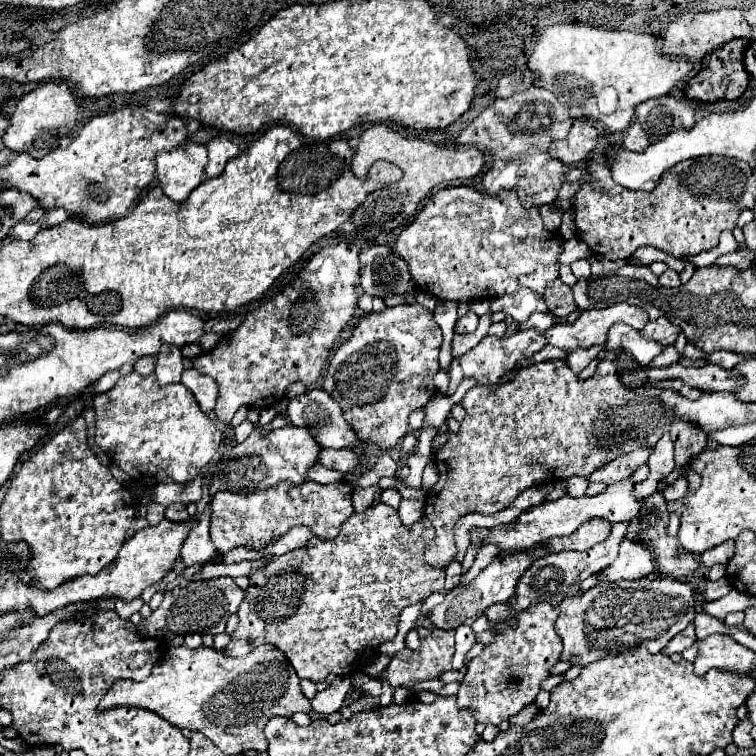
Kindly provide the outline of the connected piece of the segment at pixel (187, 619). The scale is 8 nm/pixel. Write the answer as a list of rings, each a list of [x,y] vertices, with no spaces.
[[[221,577],[213,581],[189,581],[181,589],[181,595],[177,597],[177,601],[173,603],[167,615],[167,627],[177,635],[187,635],[187,633],[217,635],[225,631],[225,623],[229,615],[237,613],[243,597],[245,597],[245,591],[237,587],[237,583],[231,577]]]

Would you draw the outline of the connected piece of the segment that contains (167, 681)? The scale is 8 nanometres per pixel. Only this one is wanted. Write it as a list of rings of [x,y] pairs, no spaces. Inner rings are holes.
[[[261,645],[245,657],[229,657],[213,647],[171,647],[165,659],[153,667],[145,681],[117,679],[99,707],[133,705],[155,711],[169,723],[199,731],[209,737],[223,753],[267,751],[263,727],[271,717],[293,717],[293,713],[311,713],[311,701],[303,695],[299,677],[283,651],[273,645]]]

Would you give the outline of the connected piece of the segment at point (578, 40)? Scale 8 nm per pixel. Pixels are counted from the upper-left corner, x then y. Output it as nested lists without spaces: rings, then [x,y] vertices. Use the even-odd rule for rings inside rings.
[[[555,23],[553,27],[547,27],[531,47],[527,69],[535,75],[533,85],[549,89],[561,103],[571,107],[569,115],[573,119],[597,119],[605,123],[609,131],[619,133],[629,125],[633,115],[625,103],[639,105],[643,101],[667,95],[691,73],[693,65],[663,57],[655,49],[655,37],[647,33],[607,31],[603,27],[583,23]],[[603,87],[615,87],[619,95],[619,107],[611,115],[603,115],[597,109],[597,93]]]

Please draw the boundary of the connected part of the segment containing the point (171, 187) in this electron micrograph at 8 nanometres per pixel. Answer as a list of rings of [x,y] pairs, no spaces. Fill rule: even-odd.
[[[187,143],[157,155],[157,179],[165,195],[173,201],[185,201],[203,181],[207,149],[199,143]]]

